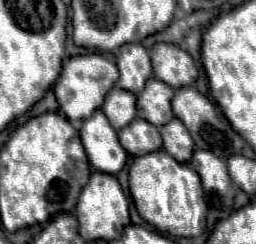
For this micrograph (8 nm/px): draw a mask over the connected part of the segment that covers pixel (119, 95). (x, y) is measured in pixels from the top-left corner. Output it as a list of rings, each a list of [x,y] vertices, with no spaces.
[[[114,86],[106,96],[102,110],[108,116],[114,130],[120,130],[136,118],[136,96],[128,90],[118,90],[118,86]]]

